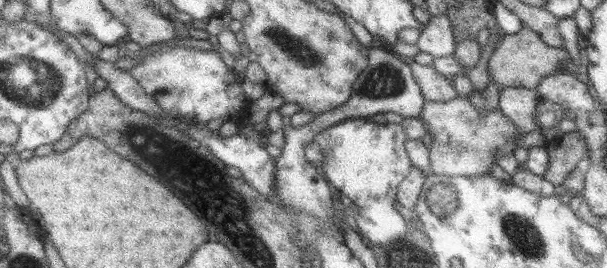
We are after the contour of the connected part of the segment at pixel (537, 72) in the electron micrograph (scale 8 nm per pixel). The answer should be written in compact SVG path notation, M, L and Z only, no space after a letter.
M523 25L519 32L505 35L493 48L488 61L489 84L493 81L498 90L509 87L535 90L545 76L563 71L564 65L569 62L570 55L564 49L546 46L533 30Z

